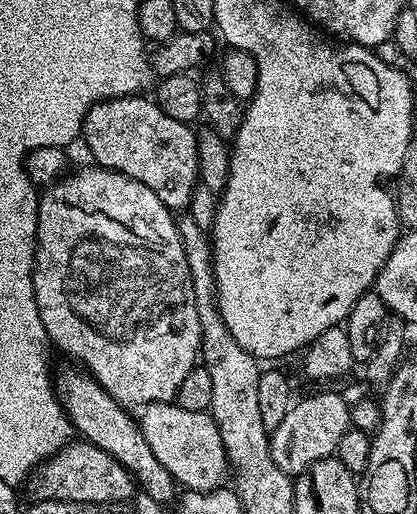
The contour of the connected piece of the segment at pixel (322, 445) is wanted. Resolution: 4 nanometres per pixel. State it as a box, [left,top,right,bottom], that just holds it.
[268,391,350,476]

